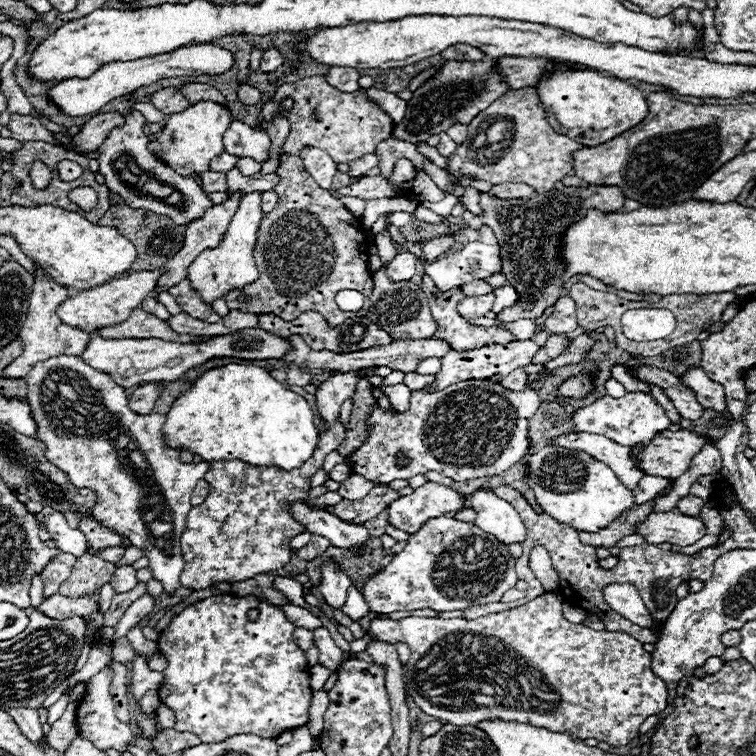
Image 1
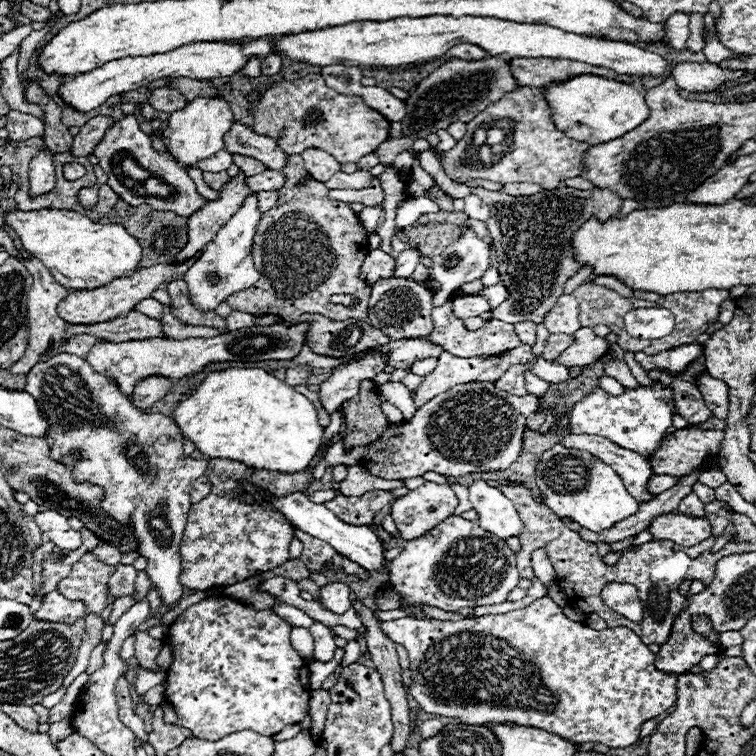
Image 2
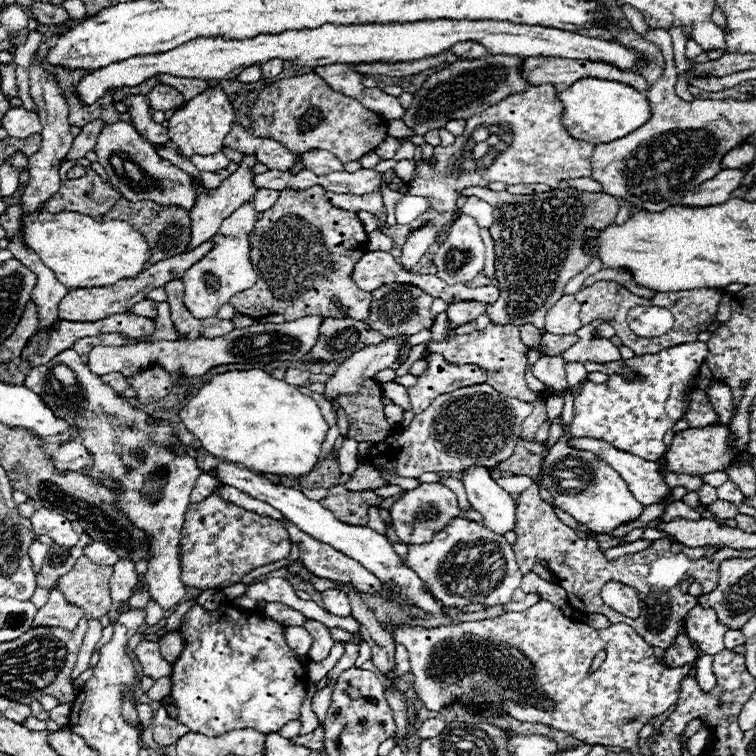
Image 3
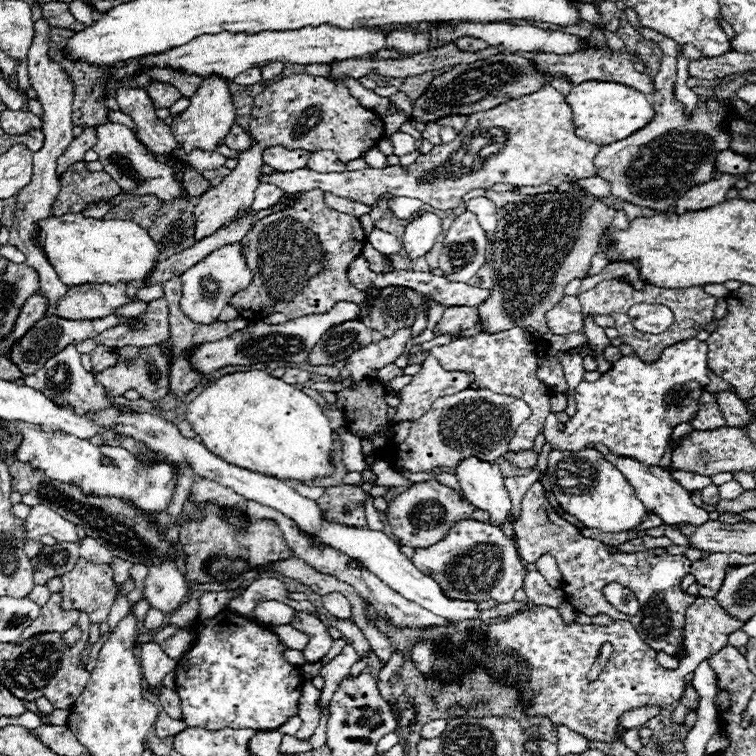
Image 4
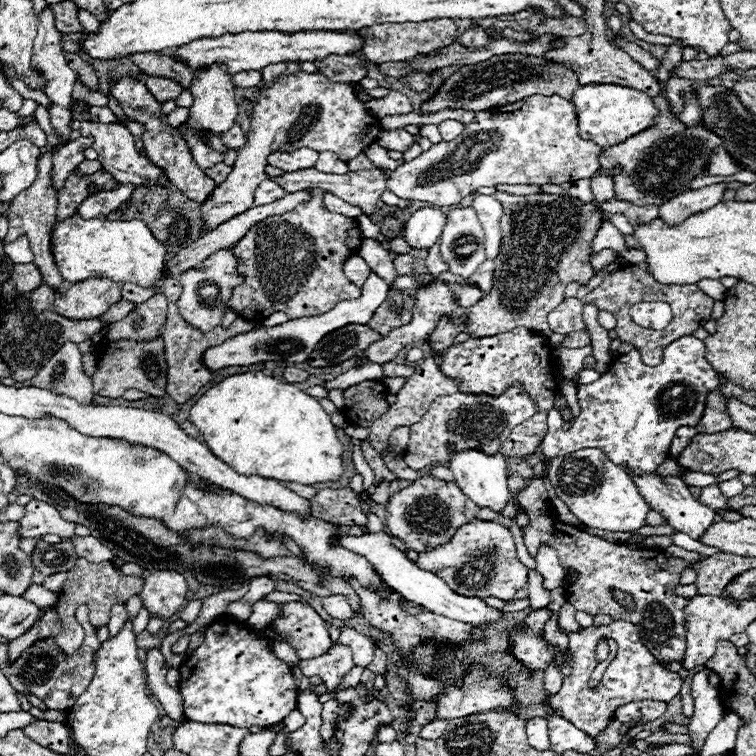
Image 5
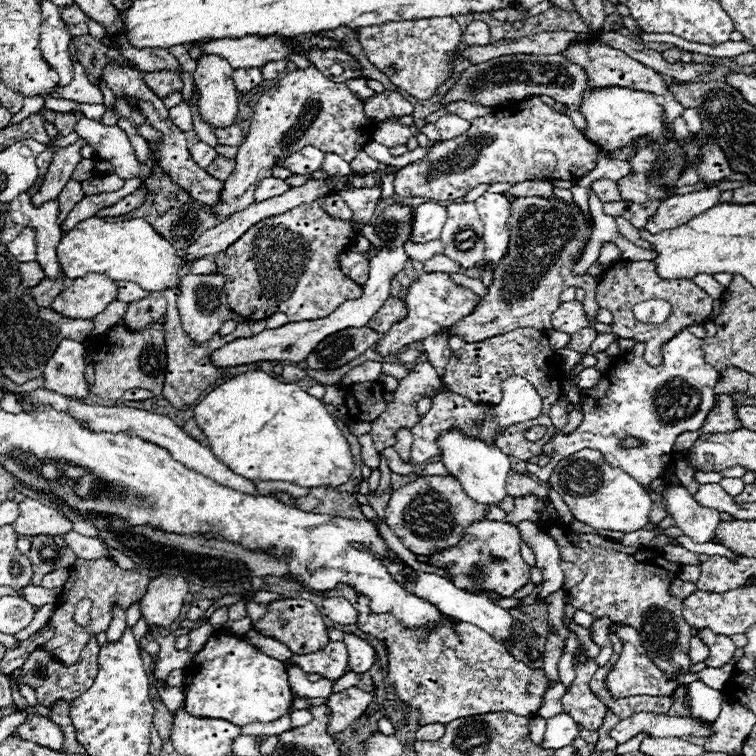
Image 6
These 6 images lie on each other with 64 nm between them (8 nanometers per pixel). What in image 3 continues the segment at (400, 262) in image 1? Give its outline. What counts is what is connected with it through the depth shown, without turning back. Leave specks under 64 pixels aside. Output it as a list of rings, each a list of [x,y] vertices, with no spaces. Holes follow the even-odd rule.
[[[432,224],[416,230],[404,244],[402,248],[402,256],[400,256],[400,262],[402,262],[402,268],[412,272],[412,268],[418,264],[418,260],[424,256],[424,252],[428,250],[428,246],[434,242],[434,236],[436,236],[436,228]]]

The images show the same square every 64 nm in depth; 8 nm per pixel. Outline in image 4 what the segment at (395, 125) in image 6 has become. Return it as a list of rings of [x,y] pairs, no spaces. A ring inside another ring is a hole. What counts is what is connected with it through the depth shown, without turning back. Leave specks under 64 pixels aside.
[[[396,132],[390,136],[392,144],[394,144],[394,154],[396,156],[404,156],[404,154],[410,154],[416,150],[416,140],[408,134],[402,134],[402,132]]]

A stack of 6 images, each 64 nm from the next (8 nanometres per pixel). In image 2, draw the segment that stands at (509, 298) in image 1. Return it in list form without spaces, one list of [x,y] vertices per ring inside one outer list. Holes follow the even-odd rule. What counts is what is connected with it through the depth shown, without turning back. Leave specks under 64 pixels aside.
[[[496,284],[496,286],[486,286],[482,296],[486,296],[492,302],[492,308],[498,308],[504,300],[508,300],[510,292],[508,292],[508,288],[504,284]]]

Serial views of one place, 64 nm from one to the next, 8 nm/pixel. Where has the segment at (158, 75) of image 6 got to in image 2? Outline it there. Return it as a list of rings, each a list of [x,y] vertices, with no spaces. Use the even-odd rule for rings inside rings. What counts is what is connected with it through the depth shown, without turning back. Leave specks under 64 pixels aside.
[[[156,88],[152,94],[150,94],[150,106],[160,110],[160,112],[176,112],[176,110],[182,110],[186,108],[188,100],[174,88]]]

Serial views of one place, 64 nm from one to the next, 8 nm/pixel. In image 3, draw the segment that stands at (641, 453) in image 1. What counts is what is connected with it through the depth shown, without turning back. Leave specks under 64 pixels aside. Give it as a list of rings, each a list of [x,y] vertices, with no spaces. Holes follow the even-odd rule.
[[[726,426],[688,428],[684,432],[674,434],[674,440],[672,440],[670,448],[662,454],[658,464],[660,464],[660,468],[664,472],[690,474],[690,476],[702,476],[702,474],[708,474],[708,472],[726,470],[734,460],[734,452],[728,446],[730,442],[732,442],[732,434],[730,434],[730,430]]]

